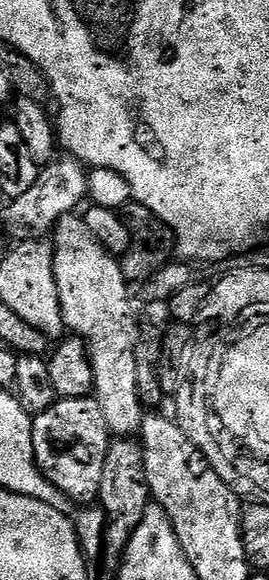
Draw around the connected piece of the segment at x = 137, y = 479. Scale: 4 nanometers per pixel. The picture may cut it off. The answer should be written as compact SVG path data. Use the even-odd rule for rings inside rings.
M114 436L109 443L107 459L103 459L103 479L99 483L99 505L107 524L103 534L103 557L120 562L129 548L133 534L143 523L147 507L151 504L147 487L147 467L143 467L141 442L136 436Z

